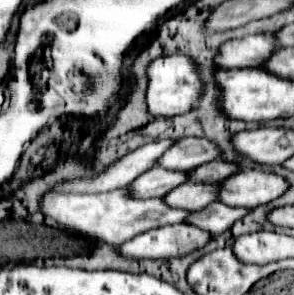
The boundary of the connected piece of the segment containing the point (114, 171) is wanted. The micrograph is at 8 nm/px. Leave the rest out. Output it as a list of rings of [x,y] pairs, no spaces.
[[[159,139],[155,143],[143,145],[131,153],[127,153],[123,159],[107,167],[103,173],[91,177],[91,179],[75,179],[65,181],[55,187],[55,191],[61,193],[93,193],[93,191],[115,191],[125,189],[129,183],[133,183],[139,175],[151,171],[157,167],[157,161],[165,155],[167,149],[171,149],[175,139]]]

